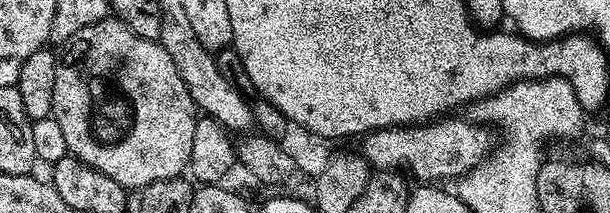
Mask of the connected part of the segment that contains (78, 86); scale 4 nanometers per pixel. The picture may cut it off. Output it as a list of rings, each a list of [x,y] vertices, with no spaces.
[[[106,18],[84,28],[64,52],[55,74],[51,115],[63,129],[72,155],[107,178],[115,178],[127,190],[180,176],[188,169],[199,109],[161,43],[135,34],[122,20]]]

